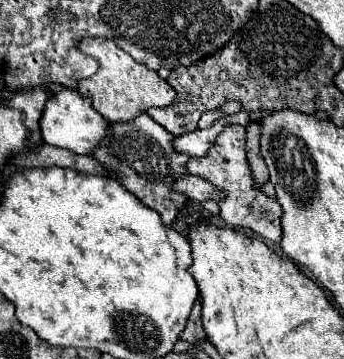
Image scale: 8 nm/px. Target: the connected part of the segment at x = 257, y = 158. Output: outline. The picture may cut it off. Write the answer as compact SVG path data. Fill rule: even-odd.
M257 121L247 125L247 157L249 157L249 169L253 173L253 187L261 189L269 183L269 169L263 161L263 155L259 151L259 125Z

